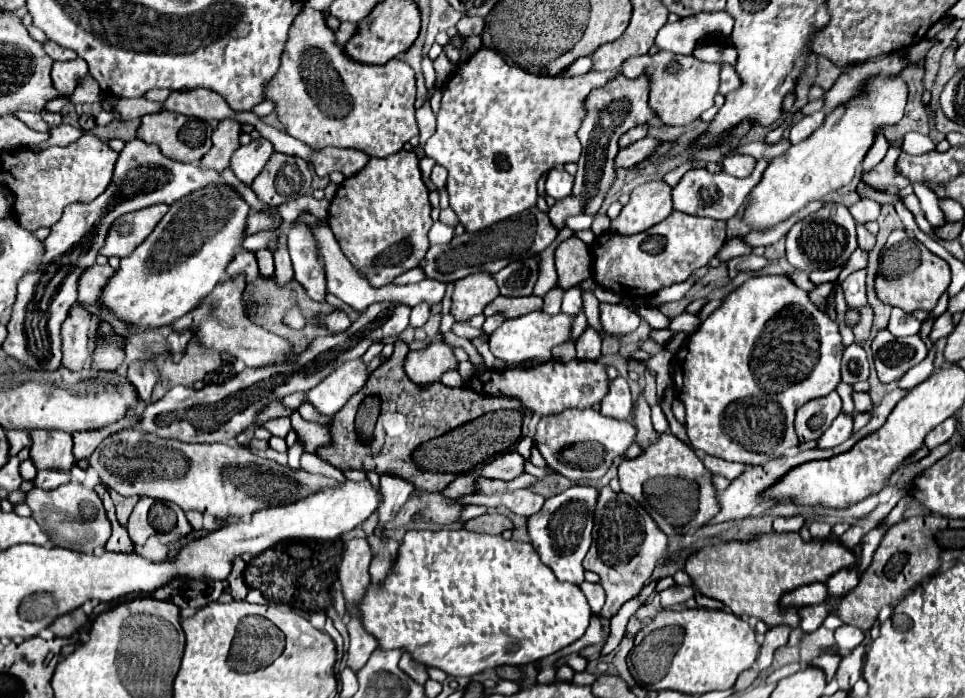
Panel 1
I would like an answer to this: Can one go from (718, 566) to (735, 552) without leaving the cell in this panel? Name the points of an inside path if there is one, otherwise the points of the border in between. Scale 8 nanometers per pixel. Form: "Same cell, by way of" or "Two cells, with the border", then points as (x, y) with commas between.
Same cell, by way of (726, 559)

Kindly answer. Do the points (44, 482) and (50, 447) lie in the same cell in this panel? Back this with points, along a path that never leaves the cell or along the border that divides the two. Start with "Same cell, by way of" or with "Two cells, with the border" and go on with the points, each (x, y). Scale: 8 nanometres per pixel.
Two cells, with the border (38, 471), (52, 470), (70, 472)

